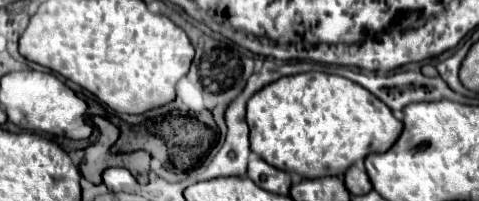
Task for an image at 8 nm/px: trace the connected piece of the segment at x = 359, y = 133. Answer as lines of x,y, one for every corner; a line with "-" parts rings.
321,71
299,73
291,77
281,77
271,85
257,91
247,101
247,125
251,129
251,151
261,155
273,167
281,167
283,171
297,171
305,179
315,179
321,175
337,175
343,173
357,161
365,159
369,153
387,151
401,133
403,123
395,119
389,107
381,103
375,95
365,91
361,85
351,83
345,77
329,75

